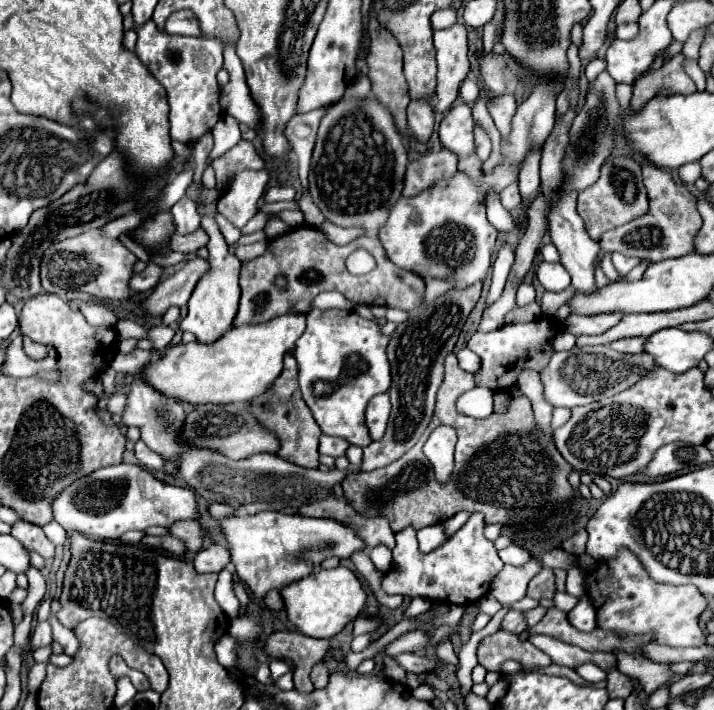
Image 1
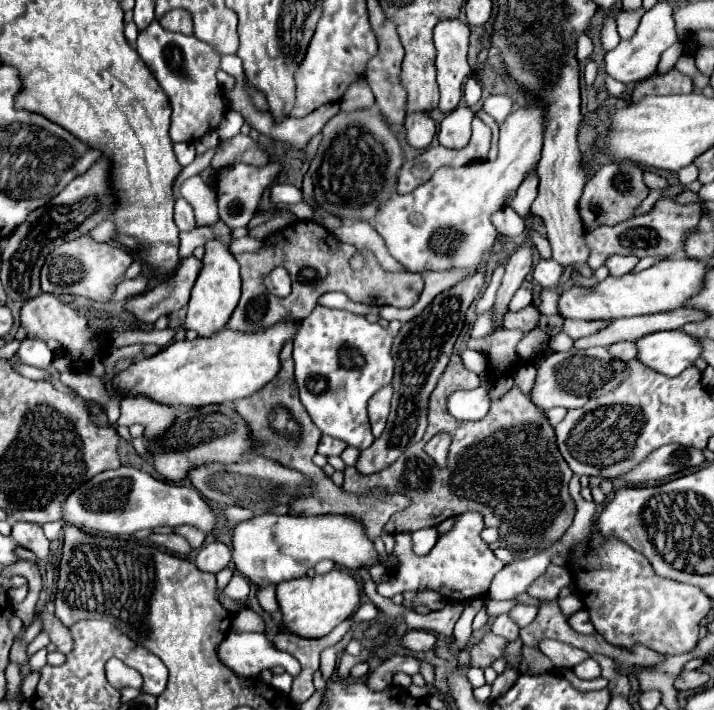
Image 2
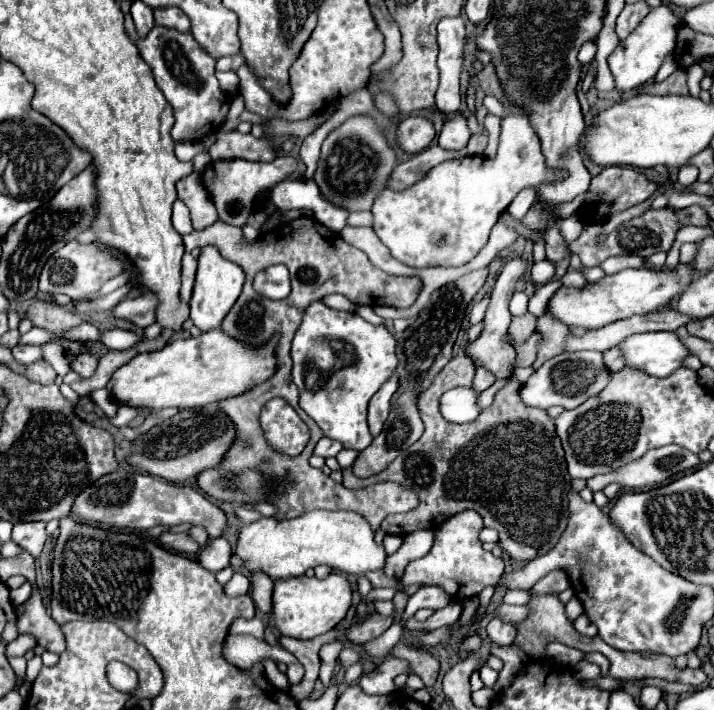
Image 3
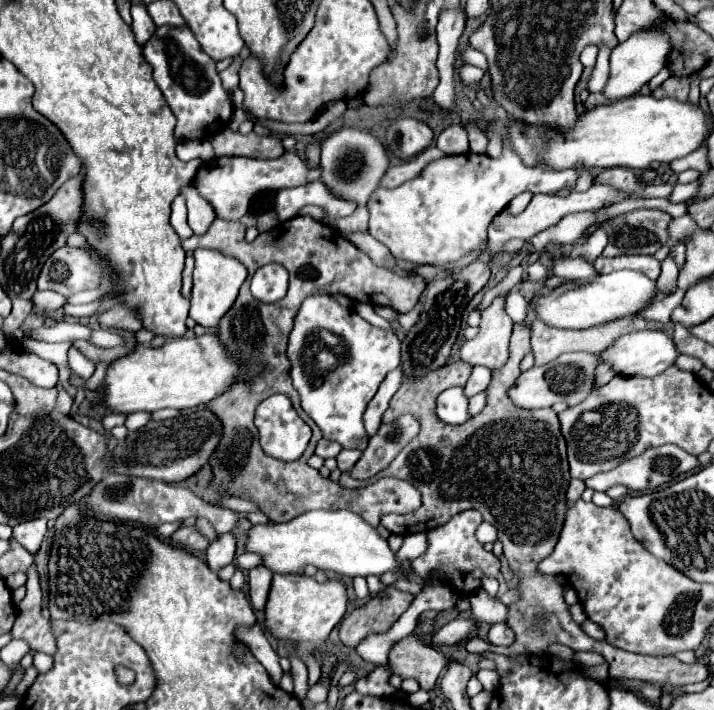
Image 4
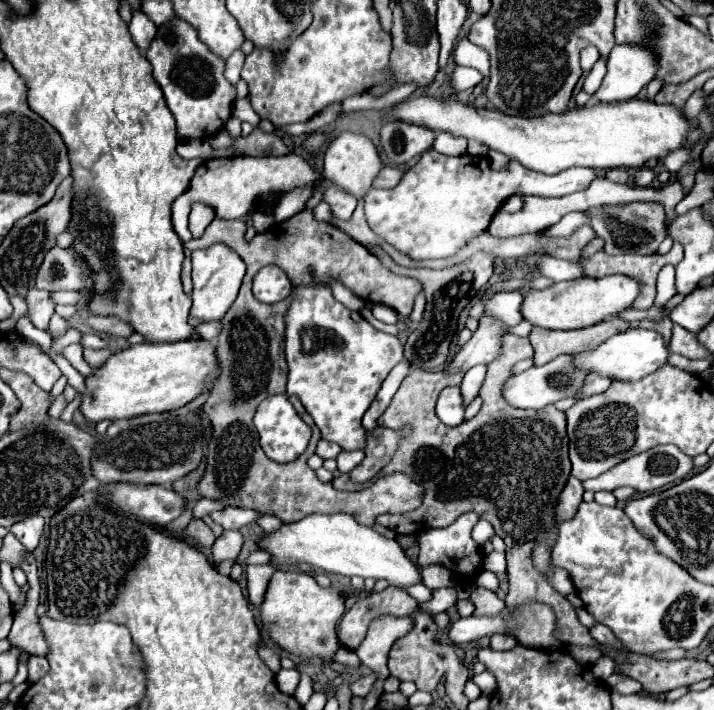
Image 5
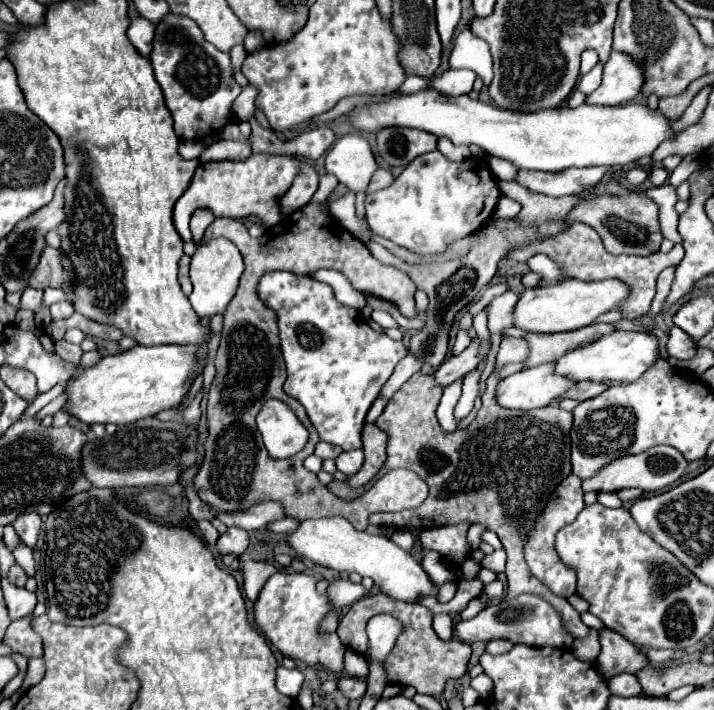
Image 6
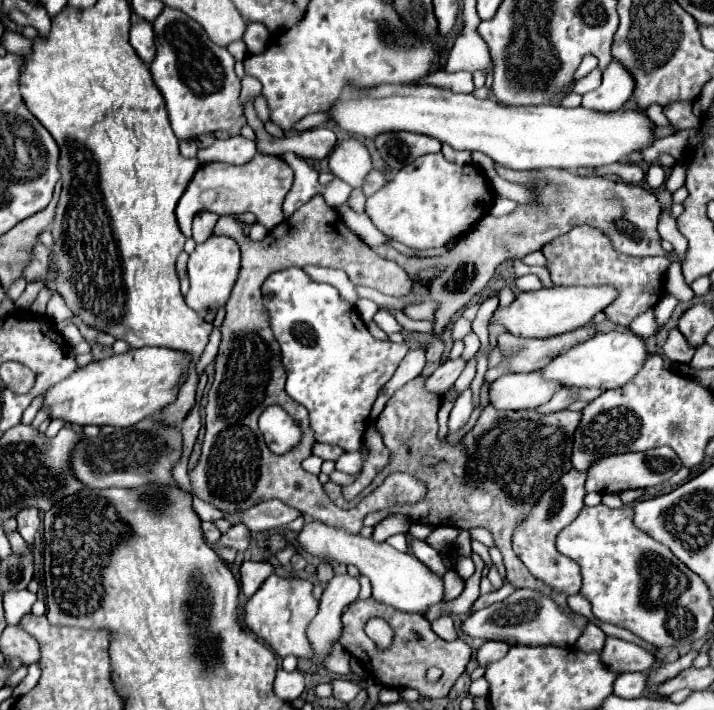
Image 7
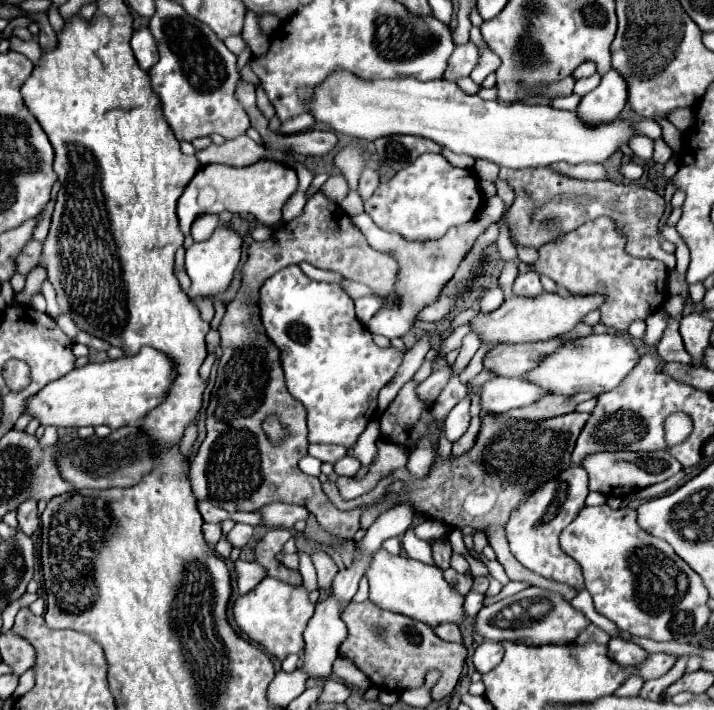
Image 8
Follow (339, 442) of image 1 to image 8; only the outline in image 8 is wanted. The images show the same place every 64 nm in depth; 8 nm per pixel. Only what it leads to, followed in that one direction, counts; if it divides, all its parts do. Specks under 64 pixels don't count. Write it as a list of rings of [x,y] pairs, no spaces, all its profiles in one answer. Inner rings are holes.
[[[310,444],[308,454],[312,454],[314,458],[322,460],[322,462],[330,462],[334,464],[336,460],[340,460],[348,450],[344,450],[342,446],[332,446],[332,444]]]

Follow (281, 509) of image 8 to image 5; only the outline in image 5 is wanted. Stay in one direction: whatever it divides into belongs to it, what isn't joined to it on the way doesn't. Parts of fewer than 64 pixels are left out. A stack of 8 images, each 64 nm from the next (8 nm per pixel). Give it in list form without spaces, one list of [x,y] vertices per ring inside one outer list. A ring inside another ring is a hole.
[[[226,508],[222,512],[212,512],[210,518],[220,524],[224,530],[238,530],[250,522],[256,522],[260,514],[256,510],[246,510],[246,508]]]

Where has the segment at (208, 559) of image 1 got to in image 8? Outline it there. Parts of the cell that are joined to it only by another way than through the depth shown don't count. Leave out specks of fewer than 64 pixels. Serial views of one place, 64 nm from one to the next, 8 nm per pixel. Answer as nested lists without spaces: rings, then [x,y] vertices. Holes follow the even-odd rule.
[[[236,524],[228,534],[226,534],[226,540],[236,546],[236,548],[244,548],[248,544],[248,540],[252,538],[252,532],[254,528],[250,524]]]

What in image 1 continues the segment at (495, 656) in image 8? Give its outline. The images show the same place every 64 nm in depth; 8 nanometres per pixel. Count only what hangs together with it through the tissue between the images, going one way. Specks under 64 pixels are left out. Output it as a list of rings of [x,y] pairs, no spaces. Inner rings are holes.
[[[522,610],[508,612],[506,618],[504,618],[504,622],[502,622],[502,630],[514,632],[514,634],[522,634],[526,628],[528,628],[528,624],[526,624],[526,616],[524,616]]]

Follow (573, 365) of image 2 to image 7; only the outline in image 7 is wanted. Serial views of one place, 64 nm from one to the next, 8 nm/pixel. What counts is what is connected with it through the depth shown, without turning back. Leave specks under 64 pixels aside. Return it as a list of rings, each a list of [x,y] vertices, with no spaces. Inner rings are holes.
[[[542,370],[526,374],[506,374],[492,382],[490,402],[498,410],[532,410],[546,404],[560,384],[554,380],[544,380]]]

